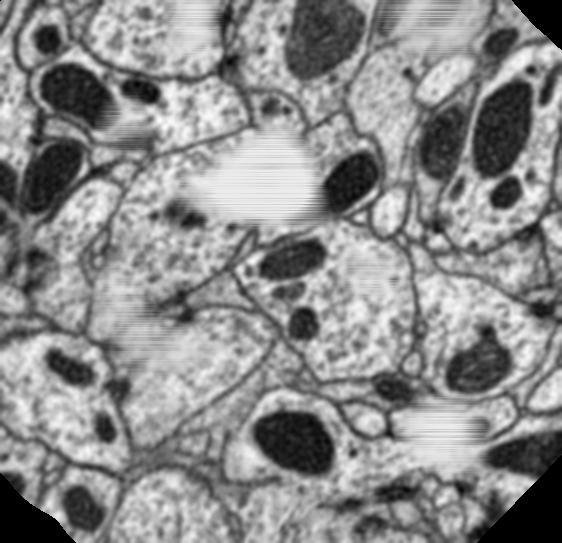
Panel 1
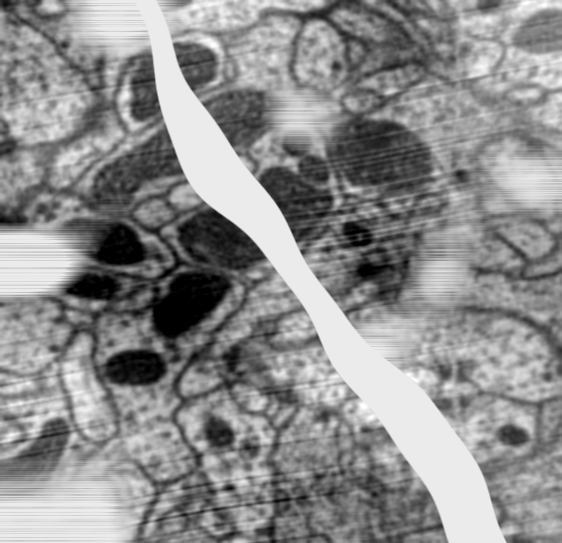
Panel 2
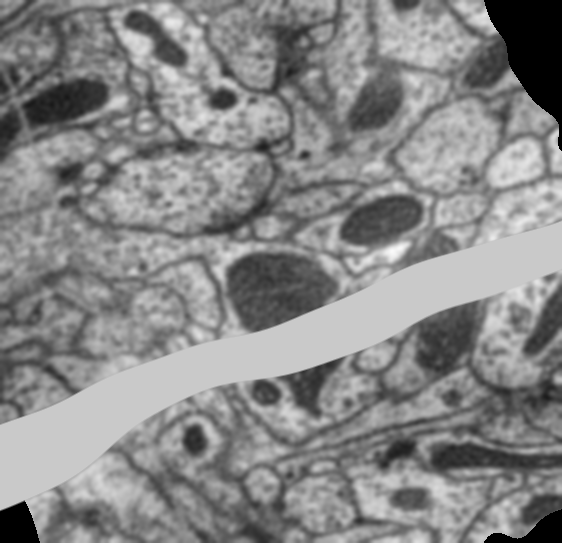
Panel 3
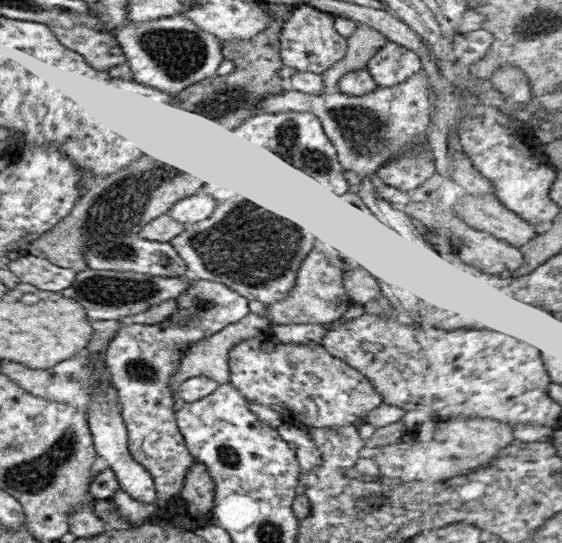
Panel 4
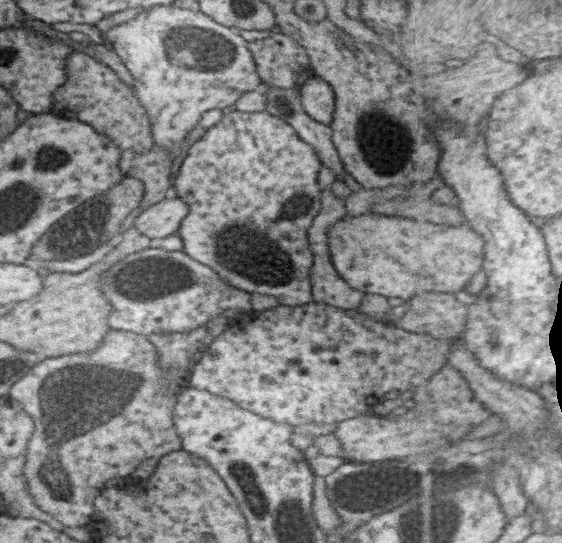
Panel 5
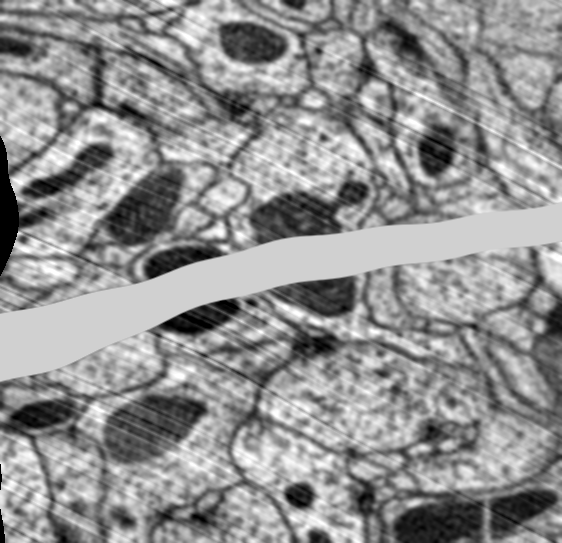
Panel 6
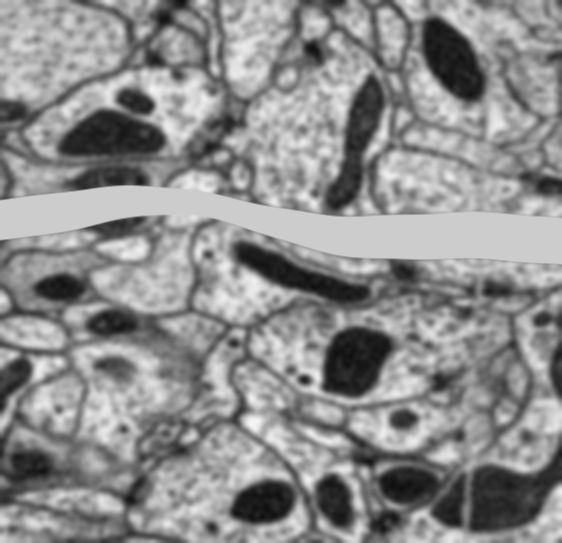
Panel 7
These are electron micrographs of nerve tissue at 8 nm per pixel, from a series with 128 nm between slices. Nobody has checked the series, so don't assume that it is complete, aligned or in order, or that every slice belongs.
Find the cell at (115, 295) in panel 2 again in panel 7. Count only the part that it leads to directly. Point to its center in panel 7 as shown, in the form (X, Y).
(242, 277)

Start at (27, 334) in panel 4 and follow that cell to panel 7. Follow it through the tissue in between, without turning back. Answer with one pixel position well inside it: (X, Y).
(164, 285)

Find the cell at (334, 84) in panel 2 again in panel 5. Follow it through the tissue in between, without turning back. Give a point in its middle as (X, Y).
(282, 61)

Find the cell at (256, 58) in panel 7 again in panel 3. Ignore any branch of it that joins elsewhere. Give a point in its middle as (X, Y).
(395, 489)

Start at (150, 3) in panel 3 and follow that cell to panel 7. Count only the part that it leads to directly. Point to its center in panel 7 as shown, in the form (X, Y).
(336, 494)

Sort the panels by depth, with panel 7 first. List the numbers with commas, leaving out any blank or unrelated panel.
7, 1, 5, 6, 3, 4, 2

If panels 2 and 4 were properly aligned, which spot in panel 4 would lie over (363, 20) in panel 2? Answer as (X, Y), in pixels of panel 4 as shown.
(353, 8)

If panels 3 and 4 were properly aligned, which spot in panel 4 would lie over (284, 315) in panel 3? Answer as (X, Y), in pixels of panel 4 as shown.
(253, 226)

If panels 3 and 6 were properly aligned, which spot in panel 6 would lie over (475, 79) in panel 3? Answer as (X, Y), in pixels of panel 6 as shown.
(50, 412)

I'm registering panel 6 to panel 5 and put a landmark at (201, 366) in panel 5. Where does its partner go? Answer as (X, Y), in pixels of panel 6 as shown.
(262, 393)

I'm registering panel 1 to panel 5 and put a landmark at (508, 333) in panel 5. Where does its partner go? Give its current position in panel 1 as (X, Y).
(61, 381)

